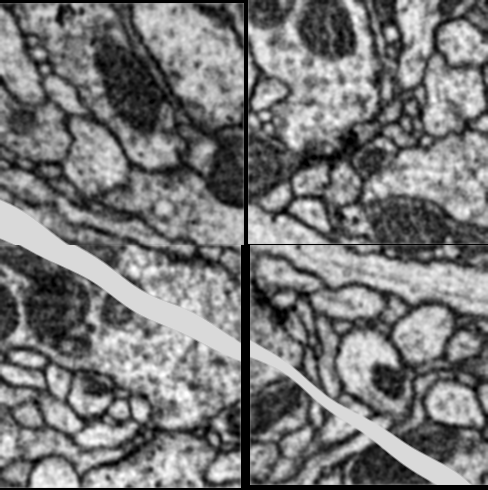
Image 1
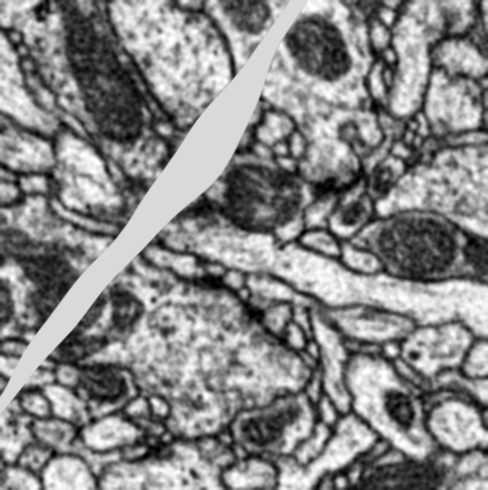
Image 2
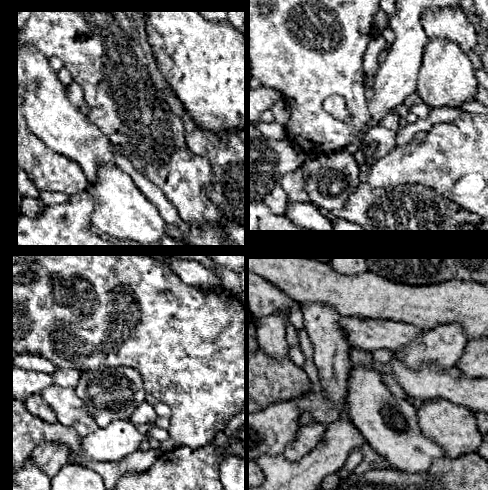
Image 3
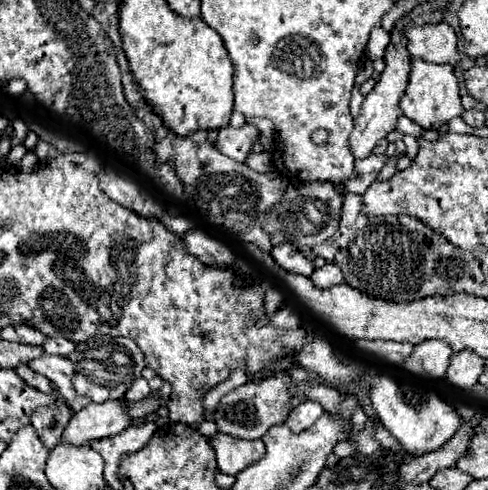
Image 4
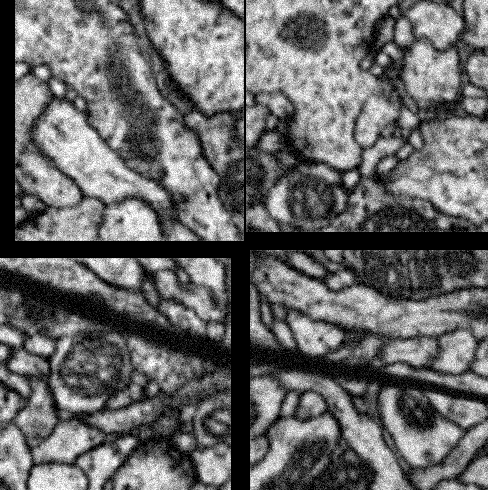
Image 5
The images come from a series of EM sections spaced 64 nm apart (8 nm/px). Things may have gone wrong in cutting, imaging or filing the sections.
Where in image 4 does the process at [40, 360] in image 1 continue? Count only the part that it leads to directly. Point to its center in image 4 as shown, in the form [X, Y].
[22, 334]

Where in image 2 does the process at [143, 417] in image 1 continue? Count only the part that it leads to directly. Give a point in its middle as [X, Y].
[159, 406]

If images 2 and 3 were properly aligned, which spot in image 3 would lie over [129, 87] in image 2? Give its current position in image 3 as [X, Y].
[162, 108]

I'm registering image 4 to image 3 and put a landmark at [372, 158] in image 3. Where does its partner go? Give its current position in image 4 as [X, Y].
[357, 188]

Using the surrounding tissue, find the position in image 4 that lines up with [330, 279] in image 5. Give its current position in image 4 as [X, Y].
[315, 278]

